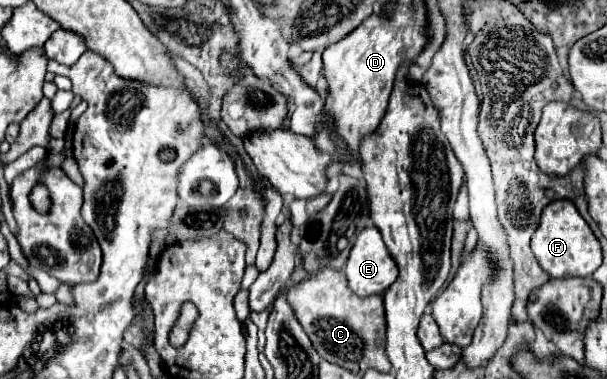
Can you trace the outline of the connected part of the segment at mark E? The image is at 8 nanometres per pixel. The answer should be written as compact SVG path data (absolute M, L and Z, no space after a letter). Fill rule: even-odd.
M368 226L356 238L346 264L350 290L360 298L382 294L396 280L396 276L396 262L388 254L380 230L376 226Z

